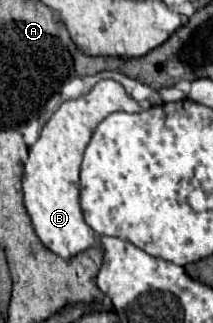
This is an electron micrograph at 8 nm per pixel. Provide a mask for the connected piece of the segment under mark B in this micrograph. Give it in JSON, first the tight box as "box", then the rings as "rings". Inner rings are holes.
{"box":[22,79,150,259],"rings":[[[112,79],[98,81],[90,93],[64,101],[60,109],[44,125],[40,139],[30,147],[30,157],[24,164],[22,176],[23,203],[32,219],[34,231],[40,241],[56,255],[70,259],[80,251],[94,245],[94,231],[84,223],[80,209],[80,163],[86,145],[98,123],[116,111],[138,113],[148,109],[150,103],[134,101],[120,83]]]}

